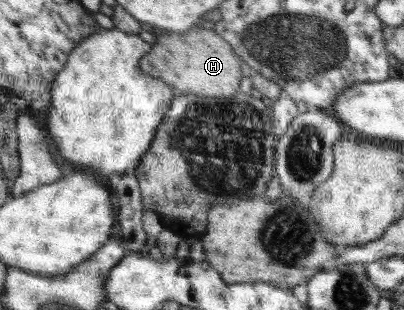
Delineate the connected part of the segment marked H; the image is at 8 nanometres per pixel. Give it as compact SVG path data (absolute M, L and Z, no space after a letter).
M204 28L188 29L183 33L163 33L159 35L159 39L153 43L153 51L147 53L140 61L140 68L153 77L161 77L161 81L169 81L169 85L173 85L175 89L179 89L179 93L195 93L195 95L207 95L211 97L231 97L239 91L239 83L241 83L241 63L237 61L237 53L231 51L229 42L225 41L220 34L213 30Z

